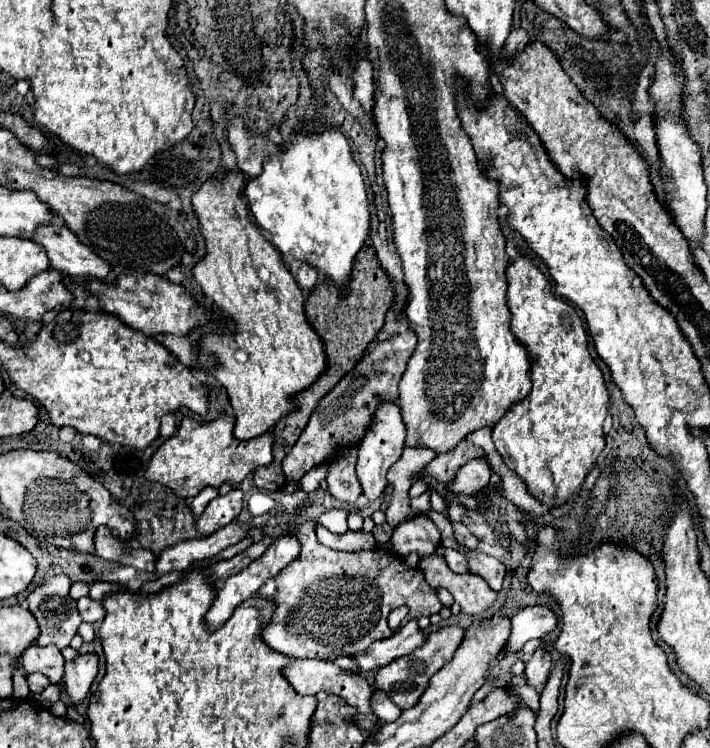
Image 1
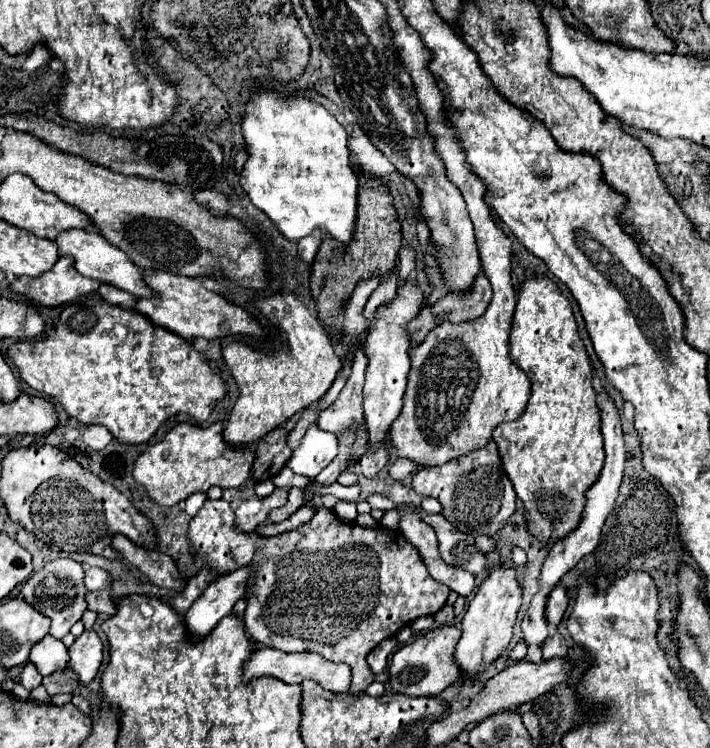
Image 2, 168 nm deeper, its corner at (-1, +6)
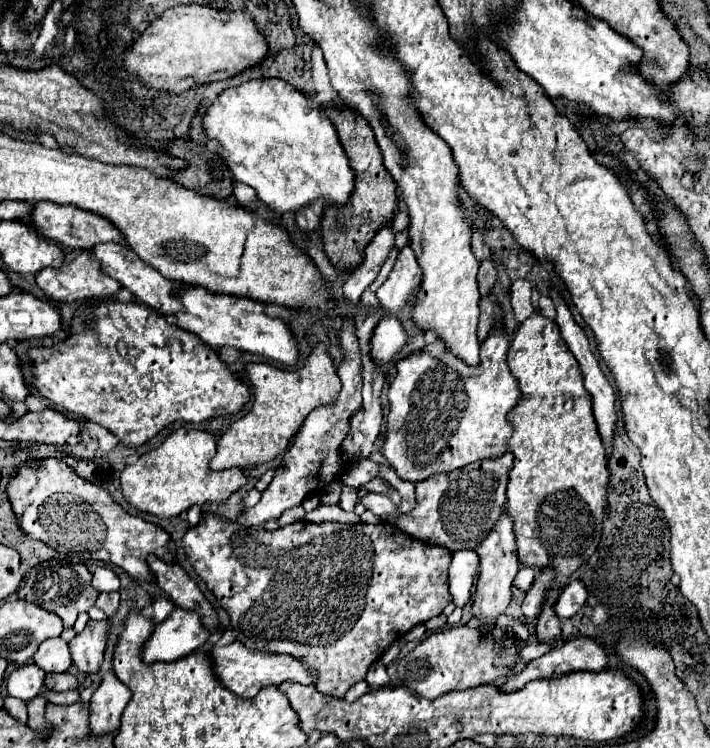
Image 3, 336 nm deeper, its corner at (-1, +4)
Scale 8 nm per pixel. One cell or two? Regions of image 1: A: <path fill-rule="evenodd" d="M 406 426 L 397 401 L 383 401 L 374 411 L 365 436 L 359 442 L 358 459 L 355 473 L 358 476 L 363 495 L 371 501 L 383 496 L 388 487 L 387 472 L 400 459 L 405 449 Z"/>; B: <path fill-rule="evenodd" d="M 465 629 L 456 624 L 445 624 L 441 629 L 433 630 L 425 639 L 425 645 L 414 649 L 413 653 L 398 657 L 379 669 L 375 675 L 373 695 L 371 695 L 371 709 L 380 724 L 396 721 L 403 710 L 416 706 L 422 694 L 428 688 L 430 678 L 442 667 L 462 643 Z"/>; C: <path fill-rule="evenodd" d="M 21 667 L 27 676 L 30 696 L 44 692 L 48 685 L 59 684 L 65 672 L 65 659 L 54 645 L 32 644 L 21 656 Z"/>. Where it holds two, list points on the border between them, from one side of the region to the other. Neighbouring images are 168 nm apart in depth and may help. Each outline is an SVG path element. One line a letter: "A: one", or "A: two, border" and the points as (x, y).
A: one
B: two, border (374, 688), (377, 687), (384, 691), (402, 710)
C: two, border (29, 674), (34, 671), (41, 672), (51, 683)

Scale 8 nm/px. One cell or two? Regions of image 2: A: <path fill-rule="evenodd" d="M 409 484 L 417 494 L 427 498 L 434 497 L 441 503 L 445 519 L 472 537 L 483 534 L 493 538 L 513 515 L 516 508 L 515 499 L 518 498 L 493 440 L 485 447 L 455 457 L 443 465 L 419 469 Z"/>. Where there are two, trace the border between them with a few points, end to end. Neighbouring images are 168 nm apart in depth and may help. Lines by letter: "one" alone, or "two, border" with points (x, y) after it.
A: one

